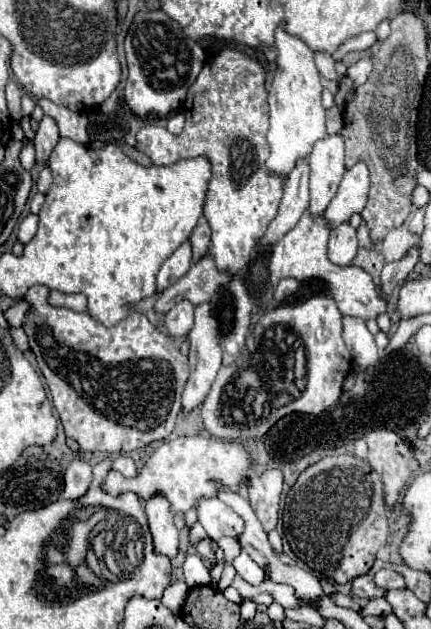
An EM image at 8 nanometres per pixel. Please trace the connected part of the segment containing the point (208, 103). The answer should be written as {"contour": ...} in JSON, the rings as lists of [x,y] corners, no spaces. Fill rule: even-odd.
{"contour":[[[222,49],[216,57],[204,63],[200,75],[188,89],[188,97],[184,103],[186,125],[180,135],[172,135],[164,127],[146,125],[138,131],[136,149],[152,159],[154,165],[170,165],[178,159],[206,155],[212,161],[212,181],[206,193],[204,217],[212,227],[212,245],[210,255],[216,261],[216,267],[222,271],[238,273],[244,265],[248,265],[252,251],[260,237],[266,233],[268,225],[276,217],[276,209],[282,199],[284,177],[272,175],[266,169],[266,159],[270,155],[267,133],[270,127],[270,108],[266,103],[266,85],[264,85],[264,69],[258,61],[248,57],[238,49]]]}

